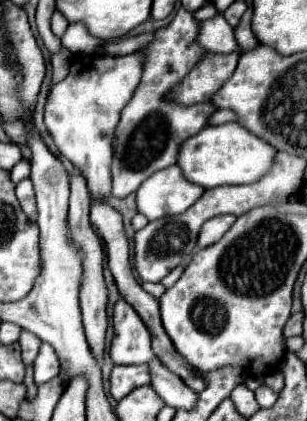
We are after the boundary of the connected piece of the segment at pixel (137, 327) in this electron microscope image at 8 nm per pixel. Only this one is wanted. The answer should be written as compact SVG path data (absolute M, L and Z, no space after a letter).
M125 300L115 304L113 328L111 358L115 364L147 364L153 358L149 330Z

